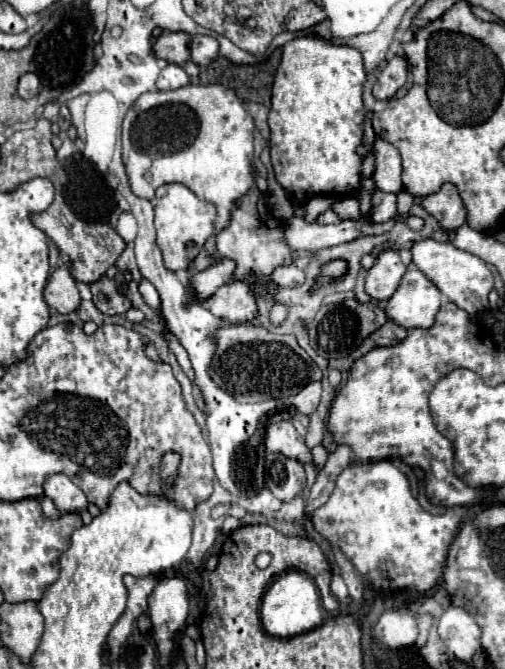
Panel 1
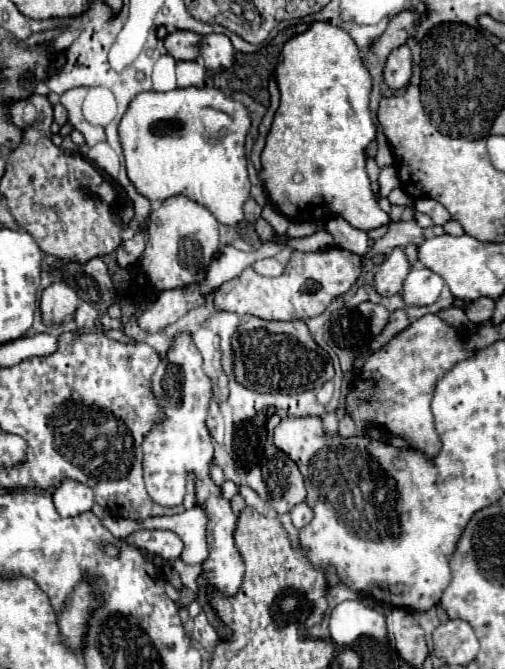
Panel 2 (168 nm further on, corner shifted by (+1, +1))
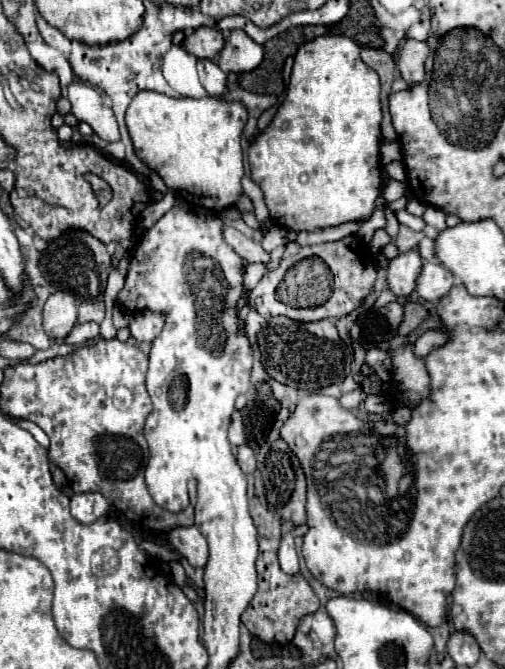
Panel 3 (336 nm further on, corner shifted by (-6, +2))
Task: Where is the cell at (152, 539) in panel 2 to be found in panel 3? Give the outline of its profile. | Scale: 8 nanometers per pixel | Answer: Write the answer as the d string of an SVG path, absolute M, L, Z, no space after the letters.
M191 526L191 528L175 528L169 532L169 542L175 546L175 550L187 558L187 562L195 568L203 568L209 558L207 540L203 534Z

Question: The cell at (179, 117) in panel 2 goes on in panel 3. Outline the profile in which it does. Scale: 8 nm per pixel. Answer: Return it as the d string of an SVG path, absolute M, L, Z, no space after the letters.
M139 92L125 114L129 134L139 158L165 180L165 184L187 202L207 210L233 206L243 194L241 132L247 110L239 102L205 98L169 98L159 92Z

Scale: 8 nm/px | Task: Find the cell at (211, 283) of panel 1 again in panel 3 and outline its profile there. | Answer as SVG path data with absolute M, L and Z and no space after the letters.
M135 312L129 316L129 330L137 342L151 342L163 330L163 316L155 312Z

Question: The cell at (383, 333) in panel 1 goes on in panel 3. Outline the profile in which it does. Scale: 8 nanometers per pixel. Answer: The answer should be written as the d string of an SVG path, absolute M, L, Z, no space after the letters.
M407 302L407 304L405 304L405 318L403 318L403 324L399 326L399 334L401 334L401 336L411 334L411 332L427 318L427 314L429 314L429 312L423 308L423 304Z

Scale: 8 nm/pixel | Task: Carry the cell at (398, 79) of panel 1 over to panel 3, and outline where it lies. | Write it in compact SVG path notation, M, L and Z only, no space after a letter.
M407 40L401 50L399 50L399 60L397 68L403 76L405 82L417 84L423 82L425 78L425 60L429 56L429 46L427 42L417 42L417 40Z

